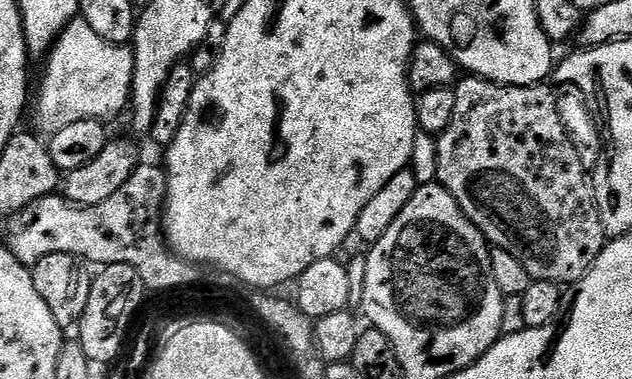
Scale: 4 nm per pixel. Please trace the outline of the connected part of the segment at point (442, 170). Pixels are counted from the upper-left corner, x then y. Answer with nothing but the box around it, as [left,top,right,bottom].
[437,76,607,284]

